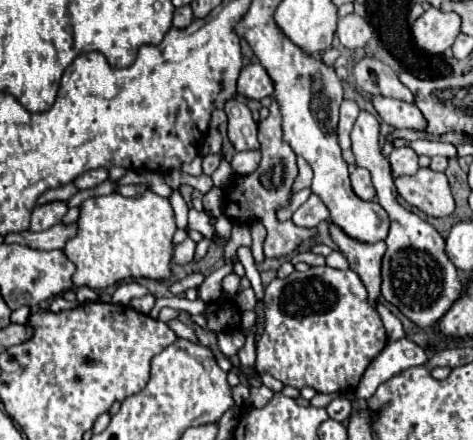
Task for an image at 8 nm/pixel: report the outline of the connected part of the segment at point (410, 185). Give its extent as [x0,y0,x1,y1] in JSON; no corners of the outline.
[396,167,456,217]

